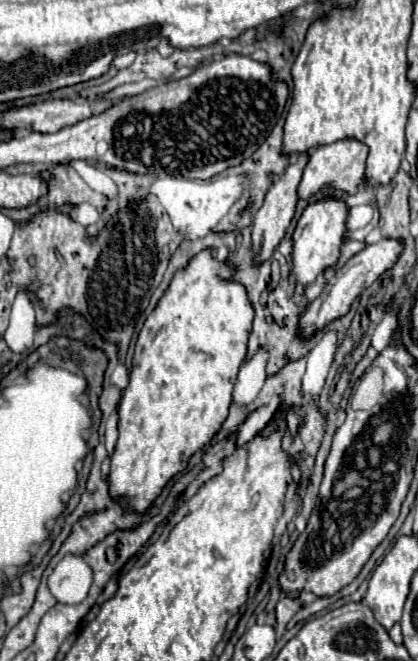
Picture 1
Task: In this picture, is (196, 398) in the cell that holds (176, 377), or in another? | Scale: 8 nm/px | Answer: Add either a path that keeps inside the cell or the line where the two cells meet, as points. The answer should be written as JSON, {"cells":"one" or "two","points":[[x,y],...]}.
{"cells":"one","points":[[195,403]]}

